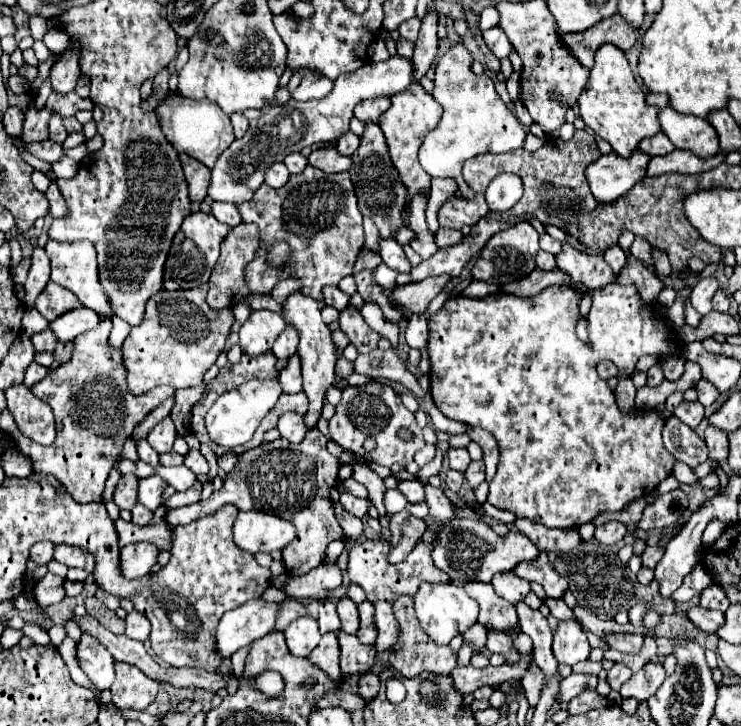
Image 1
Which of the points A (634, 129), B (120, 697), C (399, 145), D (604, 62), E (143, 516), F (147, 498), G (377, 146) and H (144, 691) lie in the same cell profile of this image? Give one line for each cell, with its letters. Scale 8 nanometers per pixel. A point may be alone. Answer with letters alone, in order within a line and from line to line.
A D
B H
C
E
F
G

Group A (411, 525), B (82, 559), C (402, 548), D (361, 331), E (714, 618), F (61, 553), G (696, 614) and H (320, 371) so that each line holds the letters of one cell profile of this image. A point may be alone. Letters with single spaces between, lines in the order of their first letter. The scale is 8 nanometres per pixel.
A C
B F
D
E G
H

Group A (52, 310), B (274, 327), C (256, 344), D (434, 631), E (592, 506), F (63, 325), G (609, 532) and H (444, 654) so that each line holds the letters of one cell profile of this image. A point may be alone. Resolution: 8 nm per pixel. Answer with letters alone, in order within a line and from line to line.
A
B C
D
E
F
G
H

